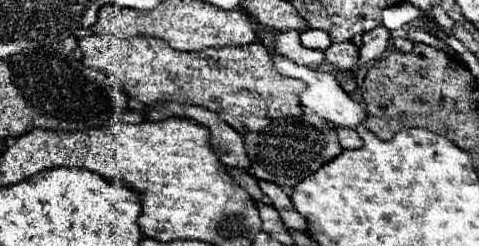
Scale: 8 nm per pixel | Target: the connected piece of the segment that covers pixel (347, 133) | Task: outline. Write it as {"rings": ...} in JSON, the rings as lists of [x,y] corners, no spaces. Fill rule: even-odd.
{"rings":[[[338,129],[338,139],[342,149],[360,149],[362,147],[362,139],[354,129]]]}

